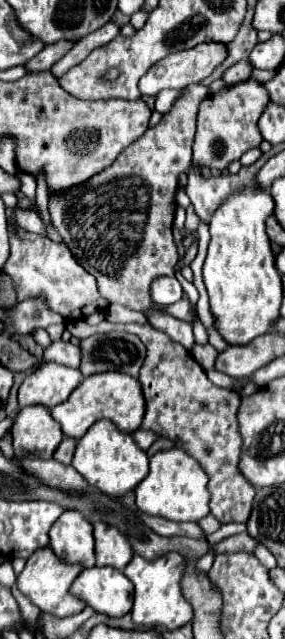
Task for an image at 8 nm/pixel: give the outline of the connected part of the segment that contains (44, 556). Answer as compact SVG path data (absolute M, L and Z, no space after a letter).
M47 546L47 548L41 548L39 552L35 552L35 554L27 560L23 572L17 576L17 588L19 588L21 594L25 594L41 612L51 614L51 616L55 616L55 618L67 618L67 616L79 614L79 612L85 608L85 604L83 604L81 600L77 600L77 598L73 598L73 596L69 594L69 586L71 586L71 582L79 576L81 570L83 570L83 568L81 568L79 564L63 564L63 560L57 558L57 556L53 554L53 550Z

